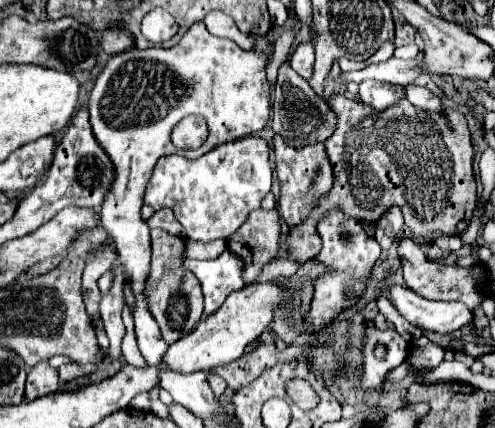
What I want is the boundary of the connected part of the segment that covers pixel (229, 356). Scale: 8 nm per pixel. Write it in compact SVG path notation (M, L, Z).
M274 284L244 286L238 292L232 292L214 314L200 320L198 328L194 328L190 334L180 338L180 342L174 342L168 348L164 362L168 364L168 368L178 370L182 374L210 370L220 364L230 364L238 360L244 354L244 348L268 328L276 308L282 308L288 302L290 302L288 290L278 288Z

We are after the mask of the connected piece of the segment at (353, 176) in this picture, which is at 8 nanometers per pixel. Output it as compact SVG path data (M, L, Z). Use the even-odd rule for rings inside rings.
M346 96L330 98L330 108L338 116L336 132L326 140L326 152L334 168L334 186L328 194L324 194L324 198L320 198L318 206L312 208L300 226L292 226L288 238L284 240L284 248L290 252L288 260L302 268L304 262L318 256L322 242L316 232L316 218L320 218L320 214L328 212L332 206L340 206L356 220L376 222L384 210L396 204L402 208L404 222L414 234L438 232L442 236L460 236L468 228L478 194L472 174L472 138L460 110L444 108L444 112L428 112L412 106L408 100L400 100L378 112L368 104L348 100Z

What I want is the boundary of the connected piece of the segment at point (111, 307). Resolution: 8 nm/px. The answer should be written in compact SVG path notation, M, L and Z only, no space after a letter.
M116 264L112 270L114 280L112 286L108 290L106 296L102 296L100 300L100 318L104 322L106 334L110 338L110 350L108 350L108 360L116 360L120 358L120 342L124 336L124 324L122 324L122 308L124 308L124 294L122 294L122 286L124 286L124 270L120 270L120 264Z

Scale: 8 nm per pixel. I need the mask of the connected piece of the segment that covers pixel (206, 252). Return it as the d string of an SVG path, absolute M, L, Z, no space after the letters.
M188 240L186 258L212 260L212 258L218 258L224 248L226 248L224 240L212 240L212 242L192 242L192 240Z

